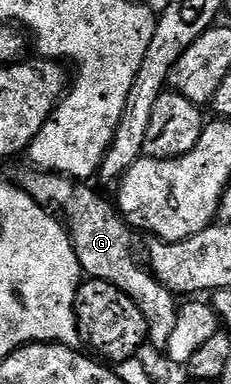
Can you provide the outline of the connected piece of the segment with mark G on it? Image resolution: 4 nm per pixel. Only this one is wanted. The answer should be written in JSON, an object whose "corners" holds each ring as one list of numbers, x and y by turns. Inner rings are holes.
{"corners":[[31,168,31,171,21,179,21,185,29,196,33,196,37,205,50,208,61,215,75,246,80,271,87,278,105,280,113,284,113,288,120,288,125,292,137,308,140,308,147,322,147,342,155,345,159,352,166,351,169,336,177,325,178,299,174,291,157,281,148,269,141,264,141,267,139,266,133,252,134,231,124,221,118,209,112,203,110,206,98,194,98,189,90,190,87,187,90,185,69,178,65,174,53,174]]}

